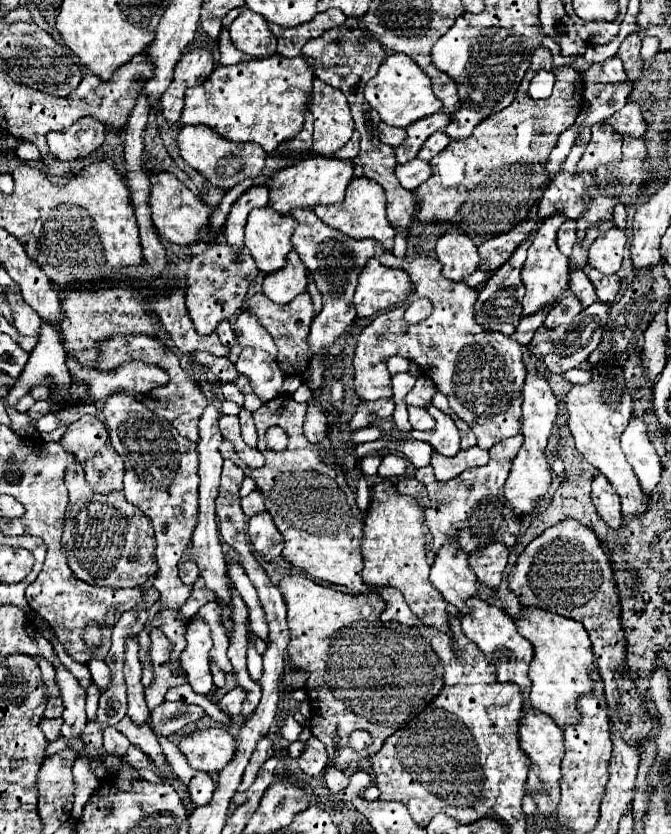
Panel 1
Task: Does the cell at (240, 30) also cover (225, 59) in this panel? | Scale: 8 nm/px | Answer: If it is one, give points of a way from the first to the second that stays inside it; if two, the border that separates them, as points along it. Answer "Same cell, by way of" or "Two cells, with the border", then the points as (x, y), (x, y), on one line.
Two cells, with the border (228, 29), (233, 45), (239, 51), (252, 58)

